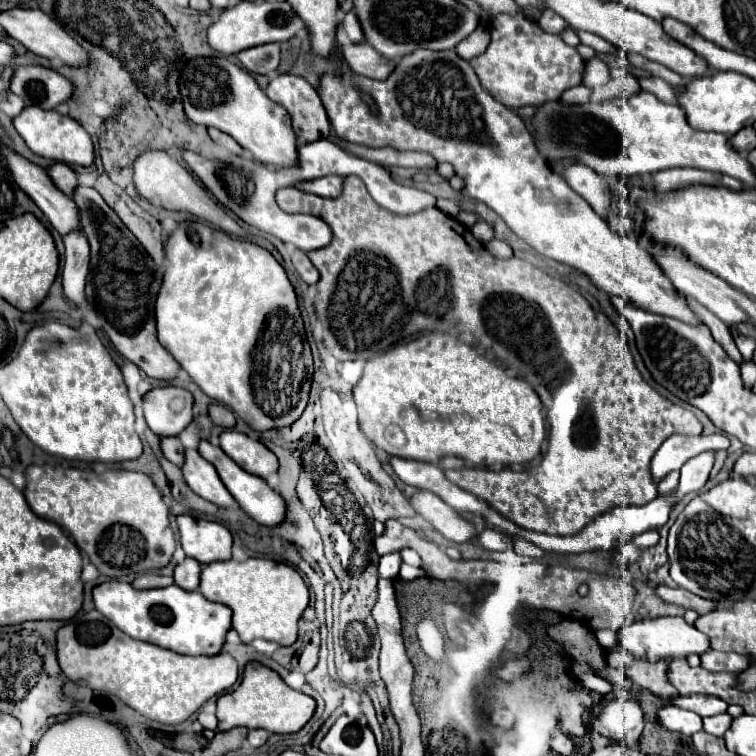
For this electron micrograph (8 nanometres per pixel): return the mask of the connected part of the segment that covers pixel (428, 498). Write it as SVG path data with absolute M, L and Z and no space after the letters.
M417 491L409 499L409 503L425 521L429 521L449 541L465 543L477 535L475 525L463 519L455 509L451 509L445 501L441 501L431 491Z

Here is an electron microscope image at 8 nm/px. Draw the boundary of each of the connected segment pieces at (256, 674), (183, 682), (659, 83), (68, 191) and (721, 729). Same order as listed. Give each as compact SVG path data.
M249 661L245 665L241 685L235 691L225 693L217 699L219 731L229 731L233 727L267 729L271 733L275 733L277 729L303 729L313 711L315 701L309 695L303 695L285 685L285 681L275 671L261 665L259 661Z
M95 619L95 621L71 621L57 631L57 659L63 673L79 685L87 685L91 689L107 691L117 695L123 703L127 703L137 713L165 723L175 725L189 719L209 697L219 695L221 691L229 689L237 681L237 661L229 653L217 655L181 655L171 649L163 649L145 641L131 639L129 635L121 633L111 621Z
M649 77L649 79L639 79L639 85L643 91L649 91L653 95L657 95L661 101L665 103L677 103L677 93L675 93L675 85L669 85L667 81L659 79L659 77Z
M53 165L49 169L49 177L53 177L53 183L65 191L65 195L73 195L77 187L77 175L69 165Z
M721 713L721 715L713 715L713 717L705 717L703 727L707 733L721 737L731 727L731 721L733 721L733 717L729 713Z

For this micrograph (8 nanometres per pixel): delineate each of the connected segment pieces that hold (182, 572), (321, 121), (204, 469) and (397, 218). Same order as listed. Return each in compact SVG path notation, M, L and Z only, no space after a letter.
M185 559L175 567L175 585L185 591L195 591L201 579L201 563L195 559Z
M291 73L277 75L267 91L271 101L283 105L291 117L295 135L309 143L329 137L329 119L317 91L303 79Z
M185 451L185 465L183 465L183 475L187 485L203 499L211 501L217 507L225 507L225 509L235 509L239 507L237 501L233 499L233 495L225 489L225 485L221 483L215 467L205 461L197 451Z
M345 177L343 179L343 191L339 197L335 199L327 199L327 197L319 197L319 195L311 195L305 191L299 191L295 187L283 187L277 191L277 205L287 211L287 213L309 213L309 215L317 215L321 217L333 231L333 241L317 251L307 253L309 259L313 261L313 265L317 267L317 271L321 273L321 279L317 281L317 295L315 295L315 311L317 311L317 319L323 325L323 341L327 345L327 349L341 361L345 359L369 359L379 351L385 351L389 345L397 343L401 337L409 337L421 331L459 331L455 335L461 335L461 331L471 331L477 337L479 343L479 333L483 335L481 345L485 345L483 349L487 349L489 353L493 353L495 359L499 359L507 369L511 369L515 375L519 375L521 379L529 381L533 385L533 389L537 391L537 395L541 397L545 409L547 409L547 421L549 421L549 449L541 461L539 467L527 469L525 473L521 471L513 471L513 469L501 469L501 471L491 471L488 467L477 467L465 461L465 469L459 471L445 471L445 477L455 483L457 487L461 487L463 491L473 493L475 497L483 499L493 511L497 511L499 515L503 515L505 519L509 519L511 523L515 523L521 529L529 529L529 531L537 531L537 533L547 533L547 535L575 535L579 533L589 521L593 521L593 517L597 517L597 513L603 513L605 509L611 509L613 505L645 505L649 501L653 501L657 497L657 483L651 483L651 471L649 471L649 463L653 459L653 455L657 453L657 449L661 447L661 443L673 435L673 433L695 433L695 431L703 431L699 419L689 411L683 409L675 403L671 403L669 399L665 399L663 395L659 395L651 385L647 385L633 361L633 355L629 351L629 345L621 333L621 329L601 311L595 311L587 299L577 293L575 289L571 289L567 283L563 283L561 279L555 279L551 275L547 275L545 271L541 271L539 267L519 259L519 257L511 257L511 259L497 259L491 253L487 253L485 247L475 247L475 251L469 247L469 243L465 241L463 233L461 233L461 225L445 215L443 211L439 211L437 207L429 207L423 209L421 213L411 213L411 215L397 215L391 211L385 211L383 207L379 207L365 183L359 177Z

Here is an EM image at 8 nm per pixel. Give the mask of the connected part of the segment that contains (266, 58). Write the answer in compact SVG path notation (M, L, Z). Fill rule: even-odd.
M269 43L269 45L257 45L257 47L243 49L241 53L237 53L237 59L243 63L247 71L265 75L279 67L279 45Z

